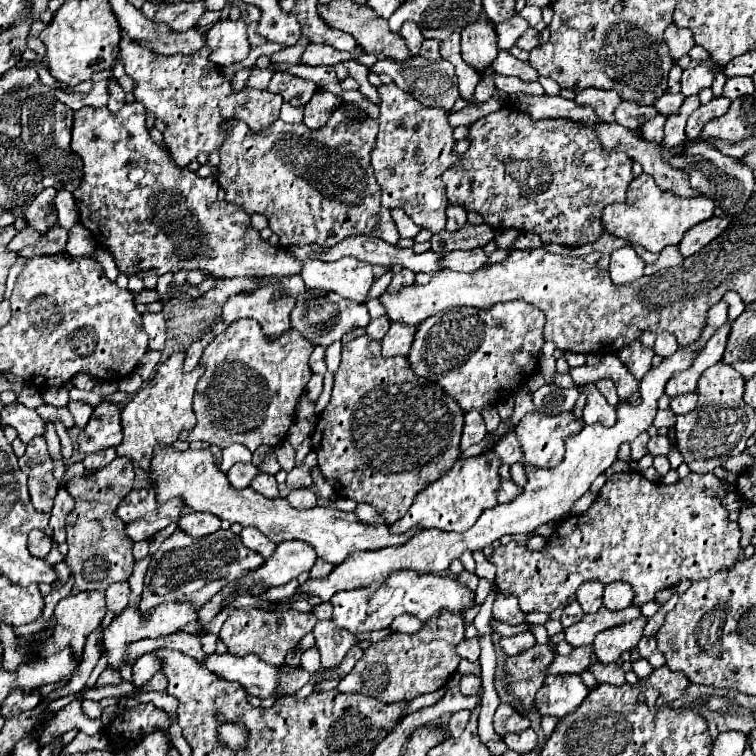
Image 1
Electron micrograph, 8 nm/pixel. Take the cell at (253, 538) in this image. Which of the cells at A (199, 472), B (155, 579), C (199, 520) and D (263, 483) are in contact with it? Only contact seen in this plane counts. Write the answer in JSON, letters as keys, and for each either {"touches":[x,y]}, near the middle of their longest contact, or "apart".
{"A":{"touches":[262,533]},"B":{"touches":[249,547]},"C":"apart","D":"apart"}

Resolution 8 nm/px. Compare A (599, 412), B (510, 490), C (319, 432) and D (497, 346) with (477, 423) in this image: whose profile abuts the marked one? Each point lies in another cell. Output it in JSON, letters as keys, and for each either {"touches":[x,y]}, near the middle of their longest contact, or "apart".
{"A":"apart","B":"apart","C":{"touches":[461,433]},"D":{"touches":[472,409]}}

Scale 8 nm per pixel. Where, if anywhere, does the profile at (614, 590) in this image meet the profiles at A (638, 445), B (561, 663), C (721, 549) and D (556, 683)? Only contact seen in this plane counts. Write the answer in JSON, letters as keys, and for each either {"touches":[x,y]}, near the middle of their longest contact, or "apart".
{"A":"apart","B":"apart","C":{"touches":[624,582]},"D":"apart"}

